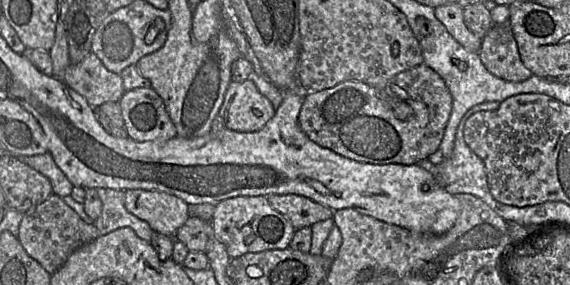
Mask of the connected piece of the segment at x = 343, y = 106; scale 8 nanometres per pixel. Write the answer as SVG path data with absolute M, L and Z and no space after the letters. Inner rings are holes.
M421 64L403 71L390 80L387 91L361 81L344 81L331 88L305 95L298 116L301 130L310 140L346 158L376 165L414 165L439 149L452 111L452 96L444 80L430 67ZM391 96L399 97L411 107L411 118L396 117Z

